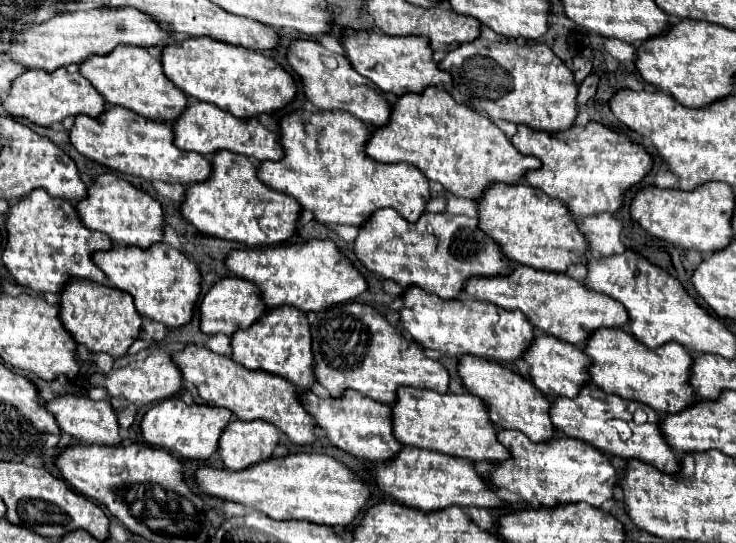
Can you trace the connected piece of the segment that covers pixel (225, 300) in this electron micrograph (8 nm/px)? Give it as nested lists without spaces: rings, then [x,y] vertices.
[[[221,277],[217,283],[211,285],[211,289],[205,293],[201,301],[199,327],[207,335],[215,335],[215,333],[231,335],[237,329],[245,329],[253,325],[263,315],[265,309],[267,305],[261,301],[259,291],[257,287],[253,287],[253,283],[239,279],[239,277]]]

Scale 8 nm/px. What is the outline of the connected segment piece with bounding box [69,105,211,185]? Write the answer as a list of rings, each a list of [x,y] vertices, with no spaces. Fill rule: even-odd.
[[[107,107],[99,117],[77,115],[73,127],[69,129],[69,139],[73,147],[117,173],[123,175],[137,175],[147,181],[167,181],[167,183],[195,183],[199,179],[209,177],[211,163],[193,151],[181,151],[173,145],[173,131],[171,123],[165,121],[151,121],[135,115],[125,107]]]

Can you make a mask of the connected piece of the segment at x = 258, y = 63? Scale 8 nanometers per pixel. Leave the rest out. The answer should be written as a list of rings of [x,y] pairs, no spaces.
[[[187,37],[173,45],[165,45],[161,49],[161,63],[165,75],[181,91],[199,101],[215,103],[241,119],[283,109],[295,97],[293,77],[271,57],[211,37]]]

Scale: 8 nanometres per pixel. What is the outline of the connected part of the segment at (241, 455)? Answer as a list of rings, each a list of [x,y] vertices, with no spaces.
[[[231,419],[219,439],[219,457],[227,469],[239,471],[273,455],[279,443],[279,431],[261,419]]]

